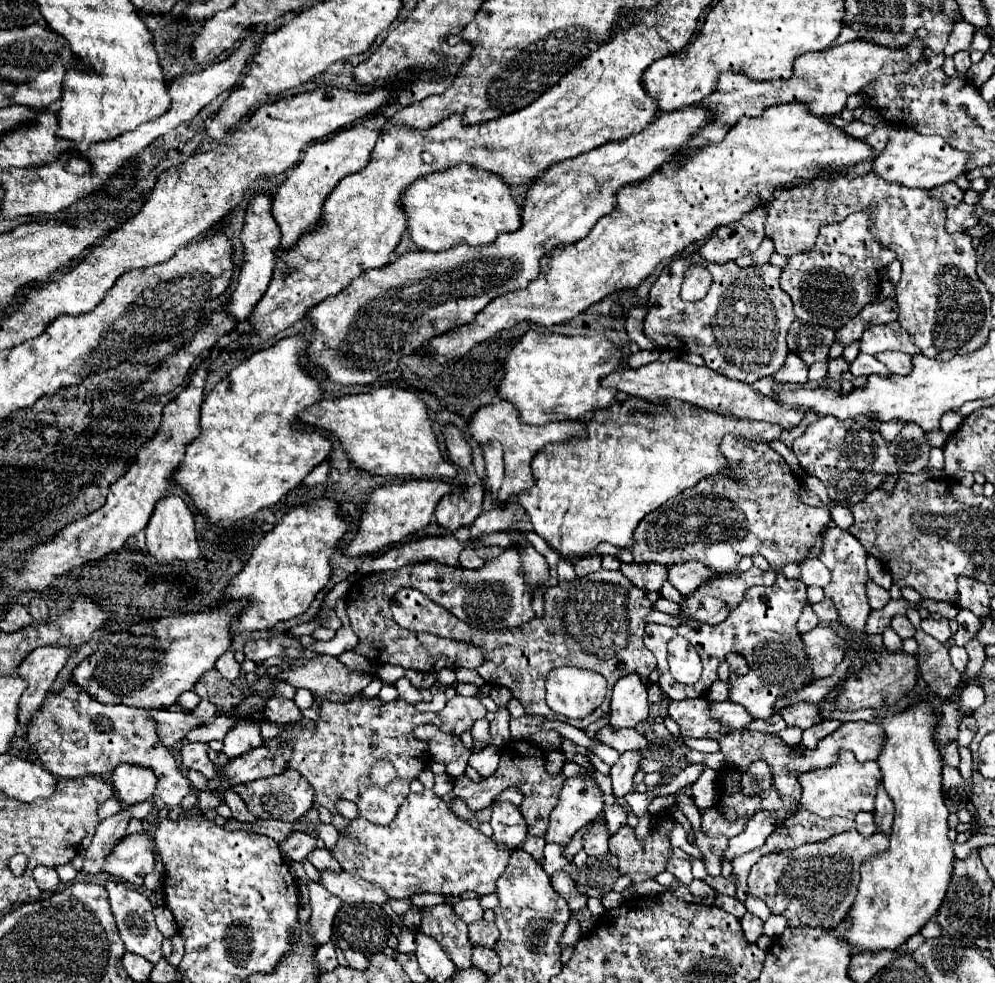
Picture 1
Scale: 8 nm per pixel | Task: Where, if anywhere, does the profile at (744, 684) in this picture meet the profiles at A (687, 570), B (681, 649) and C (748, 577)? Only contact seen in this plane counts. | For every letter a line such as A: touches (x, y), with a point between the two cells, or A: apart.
A: apart
B: touches (697, 654)
C: touches (736, 606)

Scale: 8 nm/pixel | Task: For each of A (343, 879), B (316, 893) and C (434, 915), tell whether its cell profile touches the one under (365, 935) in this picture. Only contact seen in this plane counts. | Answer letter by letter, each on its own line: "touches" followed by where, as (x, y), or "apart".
A: touches (362, 903)
B: touches (334, 920)
C: apart

